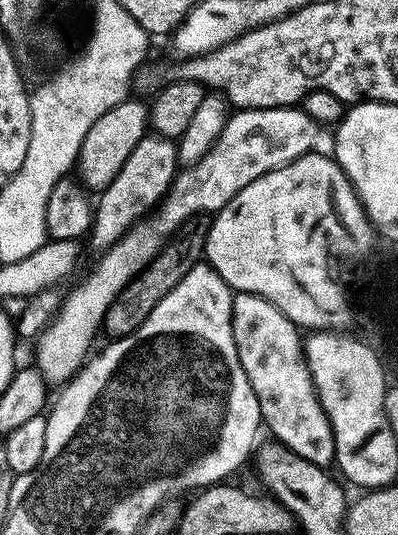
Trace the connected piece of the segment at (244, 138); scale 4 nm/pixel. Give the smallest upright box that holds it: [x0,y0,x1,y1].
[35,106,319,386]

